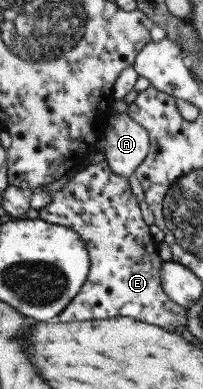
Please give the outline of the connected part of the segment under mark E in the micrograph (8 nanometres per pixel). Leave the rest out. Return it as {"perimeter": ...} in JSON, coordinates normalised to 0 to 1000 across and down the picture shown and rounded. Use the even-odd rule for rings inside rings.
{"perimeter":[[[517,409],[365,440],[315,481],[251,496],[246,519],[182,540],[187,563],[369,594],[419,625],[438,661],[438,702],[409,735],[355,776],[320,784],[310,799],[276,810],[271,825],[429,828],[586,815],[665,817],[842,853],[862,841],[921,830],[916,792],[847,779],[788,738],[783,692],[798,671],[773,653],[778,630],[749,620],[665,504],[635,486],[626,458],[567,450]]]}

